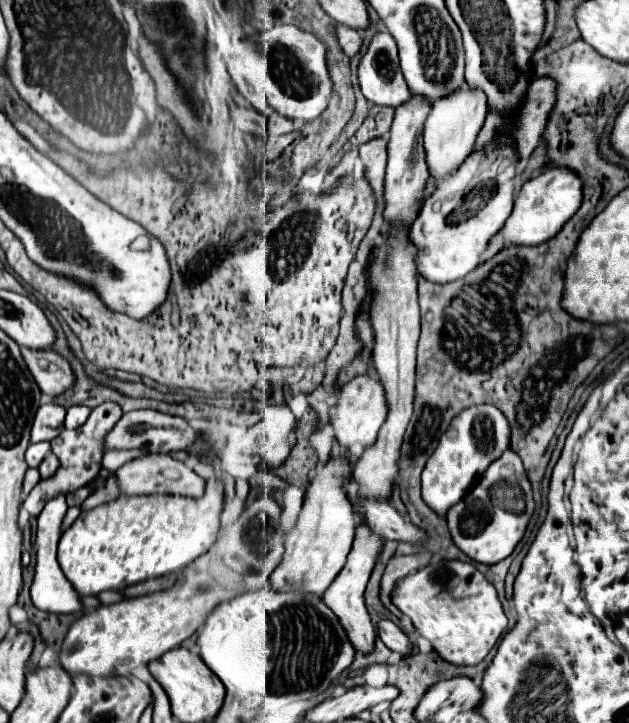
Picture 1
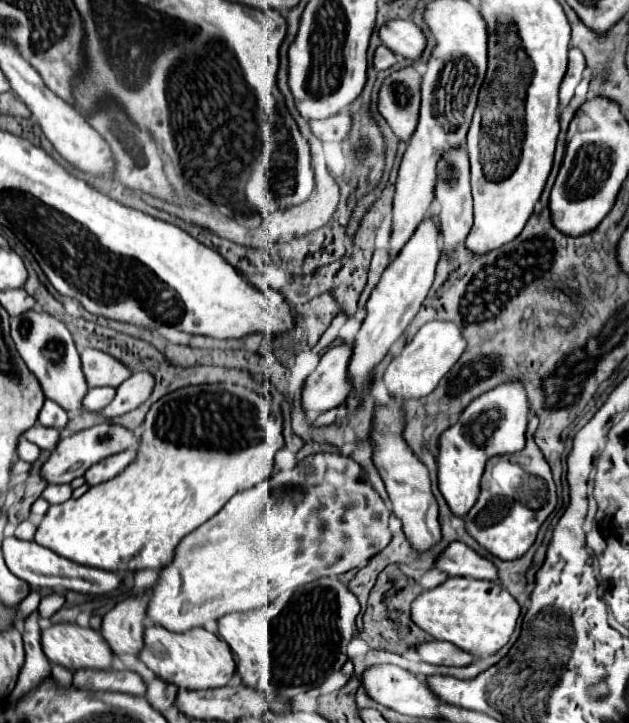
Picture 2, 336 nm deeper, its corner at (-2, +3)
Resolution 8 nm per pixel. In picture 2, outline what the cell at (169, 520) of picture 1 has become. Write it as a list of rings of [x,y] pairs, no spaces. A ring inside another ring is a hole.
[[[235,383],[189,385],[151,405],[141,431],[135,461],[115,481],[91,487],[79,499],[51,505],[35,531],[35,543],[71,559],[107,571],[163,569],[173,561],[179,541],[211,519],[235,493],[251,489],[273,475],[275,453],[283,447],[283,415],[267,397]]]

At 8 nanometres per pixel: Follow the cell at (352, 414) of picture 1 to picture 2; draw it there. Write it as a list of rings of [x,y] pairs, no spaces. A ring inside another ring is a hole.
[[[433,321],[419,329],[419,333],[405,345],[405,349],[391,361],[387,367],[383,381],[387,385],[387,391],[395,401],[405,401],[409,397],[425,397],[429,395],[437,383],[449,373],[451,365],[459,361],[459,355],[463,355],[467,347],[467,341],[463,341],[463,333],[455,323],[449,321]]]

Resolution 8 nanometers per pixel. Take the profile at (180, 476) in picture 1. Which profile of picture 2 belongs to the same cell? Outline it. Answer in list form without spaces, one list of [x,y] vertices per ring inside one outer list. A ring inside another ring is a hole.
[[[123,451],[123,453],[111,455],[95,465],[91,465],[91,469],[87,469],[87,473],[85,473],[85,481],[89,485],[99,485],[103,481],[109,481],[115,475],[119,475],[133,459],[135,459],[135,451]]]

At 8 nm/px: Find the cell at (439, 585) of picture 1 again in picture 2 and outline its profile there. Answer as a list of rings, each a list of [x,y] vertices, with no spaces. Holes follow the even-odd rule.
[[[451,577],[443,585],[421,593],[411,605],[411,619],[435,639],[455,643],[475,657],[497,653],[511,637],[521,615],[519,603],[499,583],[469,577]]]

